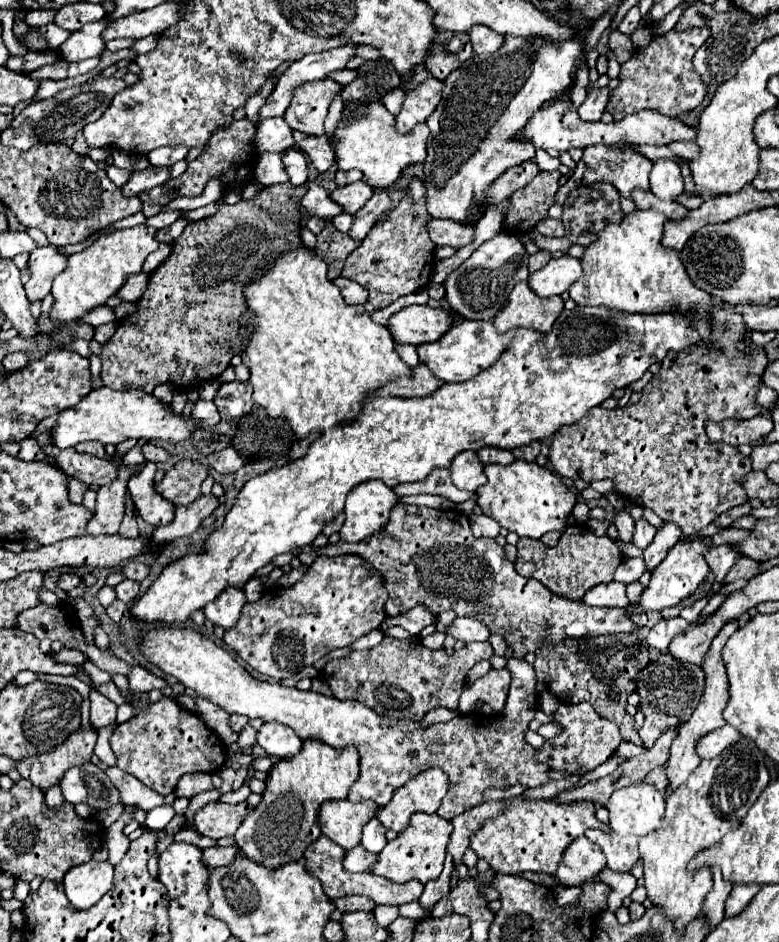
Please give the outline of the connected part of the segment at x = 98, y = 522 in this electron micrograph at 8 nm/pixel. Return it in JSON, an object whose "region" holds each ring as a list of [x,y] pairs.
{"region":[[[119,464],[119,476],[115,482],[101,486],[97,492],[97,510],[87,524],[87,534],[117,534],[119,524],[125,514],[125,496],[127,496],[127,480],[135,470]]]}

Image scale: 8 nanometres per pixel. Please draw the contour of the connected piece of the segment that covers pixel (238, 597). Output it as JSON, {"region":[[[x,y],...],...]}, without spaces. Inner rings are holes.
{"region":[[[227,588],[227,592],[223,592],[223,596],[217,596],[215,602],[207,604],[203,608],[203,612],[215,626],[231,630],[237,624],[237,620],[241,616],[241,608],[245,602],[247,600],[245,600],[243,590]]]}

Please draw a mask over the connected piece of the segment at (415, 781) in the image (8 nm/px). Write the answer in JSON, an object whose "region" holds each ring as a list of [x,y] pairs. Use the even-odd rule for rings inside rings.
{"region":[[[429,768],[403,784],[389,804],[377,812],[377,820],[393,832],[403,832],[415,812],[437,812],[443,796],[447,794],[449,780],[441,768]]]}

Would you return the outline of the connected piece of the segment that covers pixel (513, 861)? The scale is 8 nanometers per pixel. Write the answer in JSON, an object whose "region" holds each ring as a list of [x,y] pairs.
{"region":[[[511,802],[507,804],[507,812],[503,816],[487,820],[487,824],[471,836],[471,848],[499,874],[519,874],[527,870],[555,874],[567,846],[581,838],[587,828],[597,828],[603,832],[609,828],[595,818],[593,802]]]}

